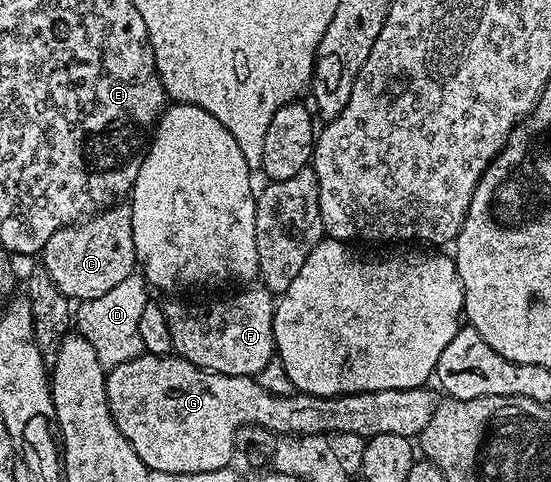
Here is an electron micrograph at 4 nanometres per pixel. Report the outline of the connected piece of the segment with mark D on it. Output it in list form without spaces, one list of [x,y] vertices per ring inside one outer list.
[[[132,274],[129,278],[125,278],[125,282],[113,286],[113,290],[101,294],[101,298],[84,300],[74,309],[74,327],[78,335],[84,336],[92,343],[93,350],[97,350],[97,358],[104,369],[116,368],[118,364],[144,355],[140,335],[140,317],[149,301],[147,292],[149,293],[149,285],[142,275]]]

